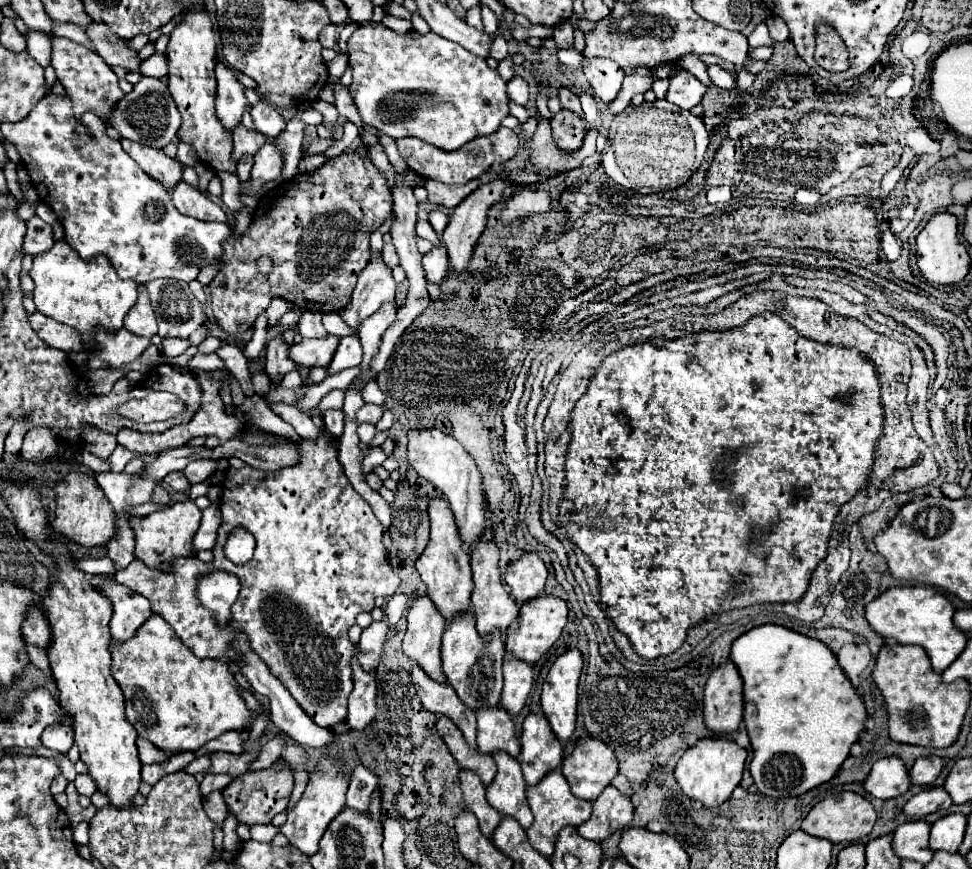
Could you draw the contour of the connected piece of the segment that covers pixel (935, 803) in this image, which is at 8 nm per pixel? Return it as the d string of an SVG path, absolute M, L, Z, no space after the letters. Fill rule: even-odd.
M929 788L919 794L915 794L903 808L903 812L909 818L923 818L927 814L933 814L941 808L949 808L953 804L951 796L947 794L945 788Z

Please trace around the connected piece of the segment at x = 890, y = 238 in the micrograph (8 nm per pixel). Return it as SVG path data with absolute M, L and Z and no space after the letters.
M885 230L885 232L881 234L881 248L883 248L883 252L885 252L885 256L887 256L889 262L899 260L899 256L901 256L901 244L899 244L899 240L893 236L893 232Z

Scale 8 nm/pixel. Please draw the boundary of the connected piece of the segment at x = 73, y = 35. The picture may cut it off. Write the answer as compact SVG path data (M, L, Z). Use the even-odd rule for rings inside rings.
M55 24L53 26L53 34L55 36L63 36L63 38L69 38L69 40L73 40L73 42L79 42L79 44L83 44L83 46L91 46L93 50L95 50L95 46L91 44L91 40L87 40L87 34L85 34L85 30L81 30L79 26L75 26L75 24Z

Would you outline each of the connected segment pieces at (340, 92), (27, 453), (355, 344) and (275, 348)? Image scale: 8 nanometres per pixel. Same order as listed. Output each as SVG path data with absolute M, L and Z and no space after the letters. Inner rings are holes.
M339 79L330 82L329 86L334 93L335 106L339 115L353 122L358 127L359 131L362 131L364 129L362 120L354 104L349 89L343 86Z
M31 428L25 434L21 456L27 462L49 462L59 456L57 440L49 428Z
M345 336L339 340L339 346L335 350L335 356L331 360L331 364L327 366L327 372L329 376L331 374L337 374L345 368L353 368L353 366L359 366L361 364L361 356L363 356L363 350L361 350L361 342L357 336Z
M283 336L273 338L265 348L265 372L273 384L279 384L281 378L295 370L295 364L289 360L289 346L283 342Z

